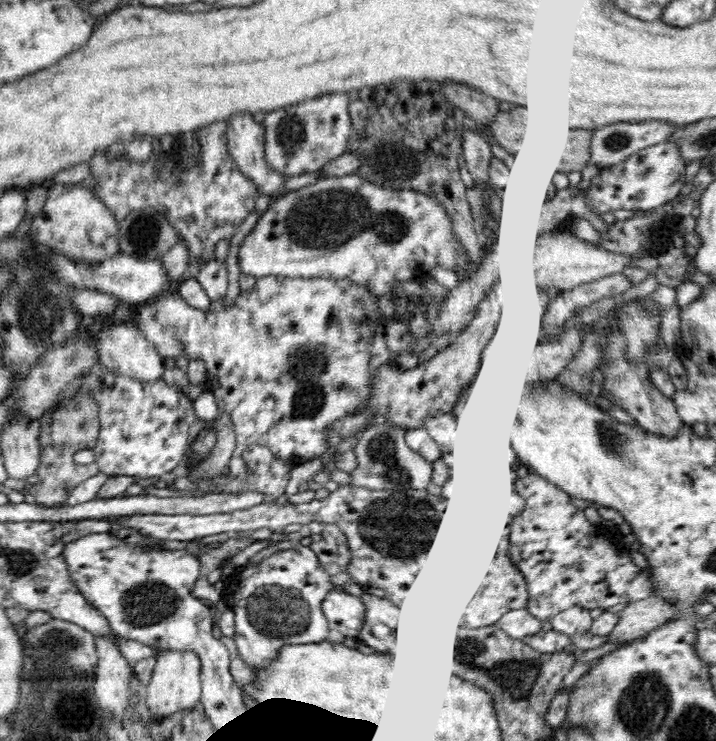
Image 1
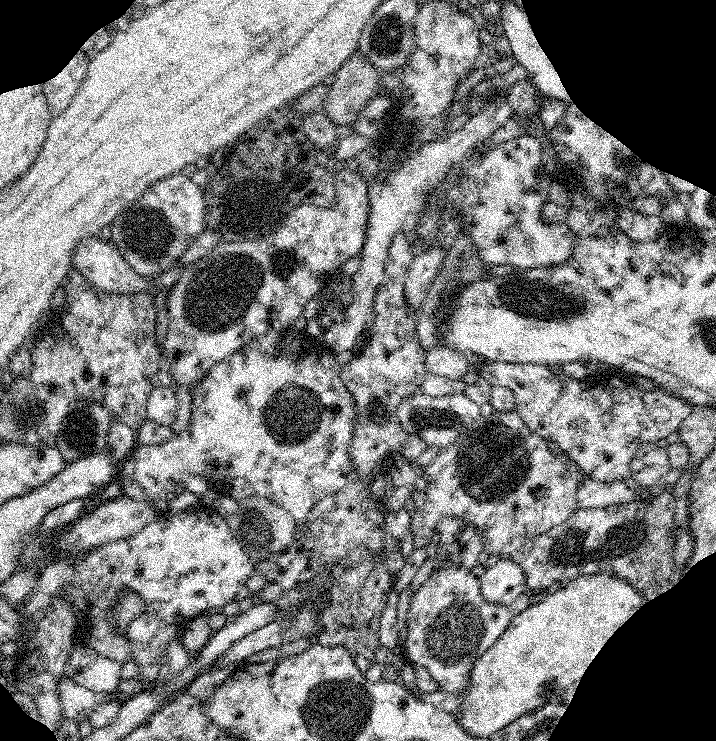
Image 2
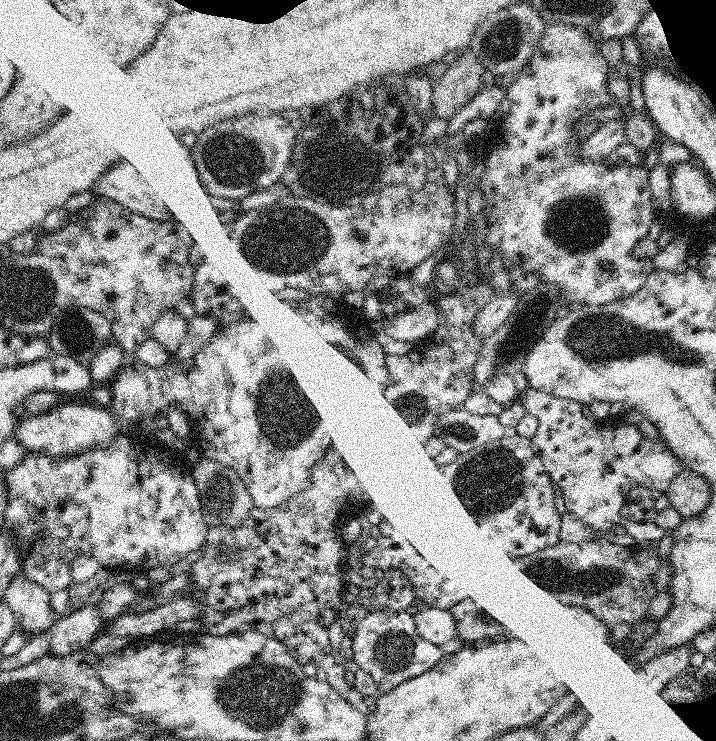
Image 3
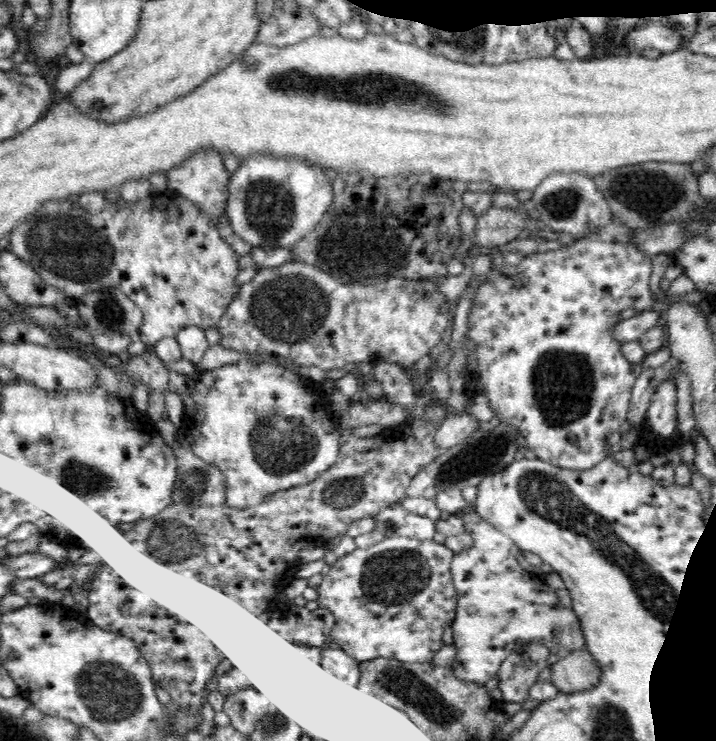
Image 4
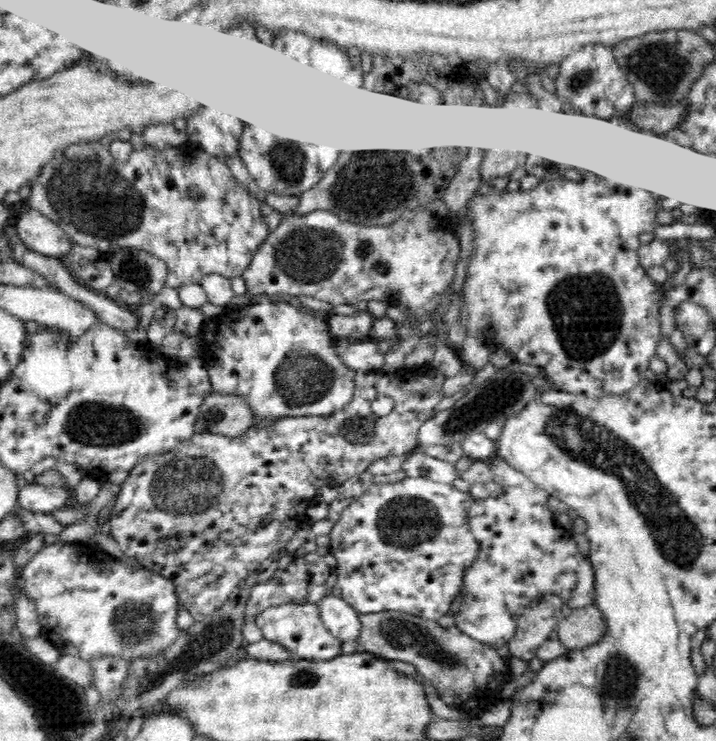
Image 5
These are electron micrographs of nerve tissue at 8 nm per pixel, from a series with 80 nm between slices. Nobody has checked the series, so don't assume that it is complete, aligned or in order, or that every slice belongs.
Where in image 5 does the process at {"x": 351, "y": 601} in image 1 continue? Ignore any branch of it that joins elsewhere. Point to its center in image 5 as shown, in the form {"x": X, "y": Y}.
{"x": 344, "y": 622}

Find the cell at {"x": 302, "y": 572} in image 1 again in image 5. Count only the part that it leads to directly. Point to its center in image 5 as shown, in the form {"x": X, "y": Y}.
{"x": 297, "y": 626}

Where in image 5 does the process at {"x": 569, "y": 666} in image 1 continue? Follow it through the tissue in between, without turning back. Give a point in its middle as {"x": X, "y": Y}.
{"x": 470, "y": 676}

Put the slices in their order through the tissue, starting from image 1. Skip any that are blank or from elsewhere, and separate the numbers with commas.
1, 2, 3, 4, 5

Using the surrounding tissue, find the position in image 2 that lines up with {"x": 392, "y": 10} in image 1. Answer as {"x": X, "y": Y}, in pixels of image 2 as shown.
{"x": 183, "y": 82}

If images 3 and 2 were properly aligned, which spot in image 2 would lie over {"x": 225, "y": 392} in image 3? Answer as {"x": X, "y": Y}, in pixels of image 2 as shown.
{"x": 230, "y": 435}

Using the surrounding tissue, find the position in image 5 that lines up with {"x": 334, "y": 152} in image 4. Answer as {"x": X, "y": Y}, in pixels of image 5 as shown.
{"x": 362, "y": 37}

